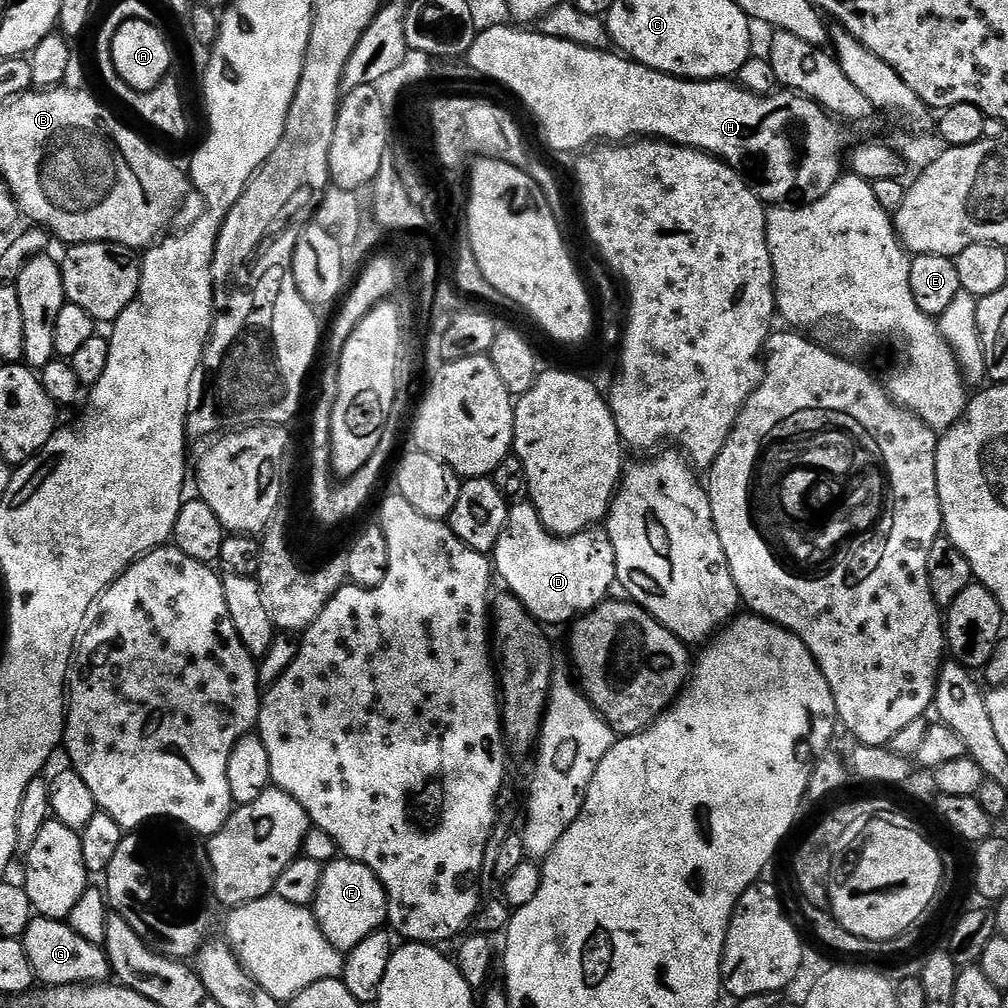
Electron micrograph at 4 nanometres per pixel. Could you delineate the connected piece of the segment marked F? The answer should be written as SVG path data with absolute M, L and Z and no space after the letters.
M337 858L324 865L322 882L314 905L316 922L326 942L342 954L354 950L358 942L370 938L370 934L381 931L388 918L388 895L378 878L365 864L356 860Z

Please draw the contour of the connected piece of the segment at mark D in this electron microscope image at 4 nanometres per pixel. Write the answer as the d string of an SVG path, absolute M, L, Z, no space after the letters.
M531 502L513 504L509 507L506 526L490 556L494 561L494 572L499 583L501 580L508 587L505 589L515 596L518 603L532 615L533 620L544 626L571 625L609 599L611 592L608 591L616 584L614 546L603 527L590 528L587 532L579 532L573 536L554 536L544 529Z

